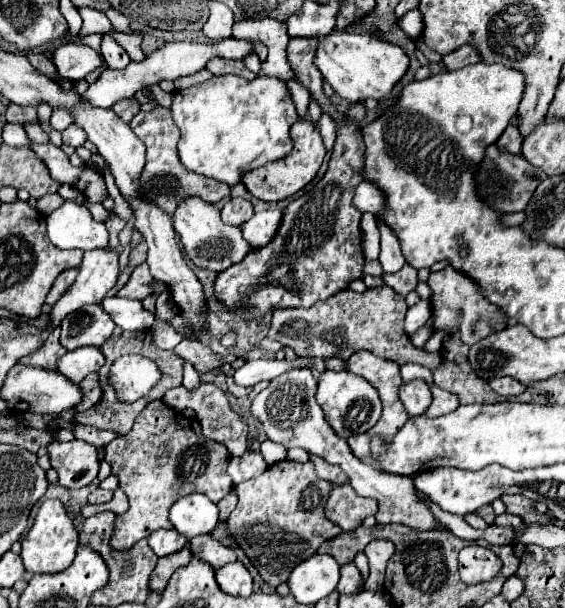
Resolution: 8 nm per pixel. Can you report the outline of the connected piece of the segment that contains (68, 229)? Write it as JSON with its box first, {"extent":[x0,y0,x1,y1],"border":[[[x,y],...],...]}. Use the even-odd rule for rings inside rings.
{"extent":[46,200,108,250],"border":[[[66,200],[58,210],[46,216],[48,236],[54,246],[70,250],[106,250],[108,230],[102,222],[96,222],[88,208],[78,202]]]}

